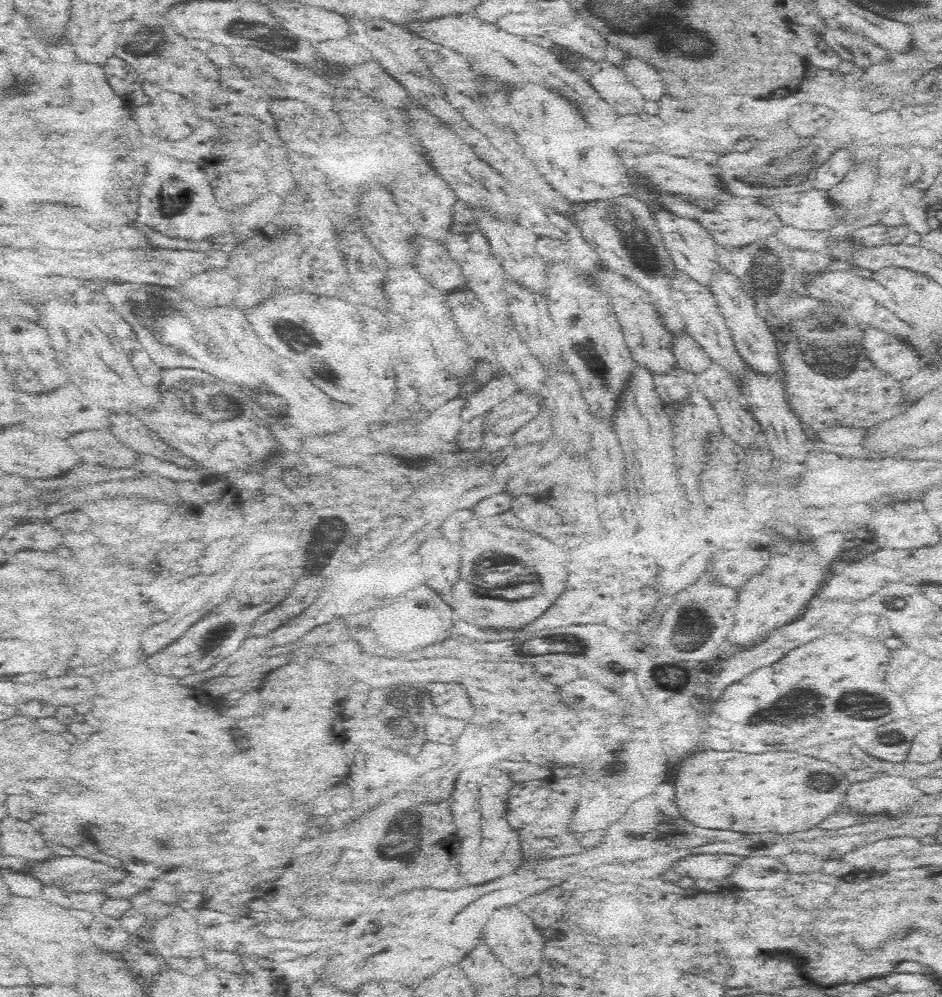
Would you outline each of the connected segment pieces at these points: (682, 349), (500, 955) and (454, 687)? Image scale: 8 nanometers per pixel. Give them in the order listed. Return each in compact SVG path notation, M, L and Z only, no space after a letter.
M677 337L674 346L676 368L680 371L696 375L711 370L714 365L710 358L689 337Z
M518 906L495 910L483 928L480 943L486 945L496 960L502 962L506 972L516 978L536 976L537 970L543 964L546 940L540 934L537 924L528 919Z
M428 683L424 686L430 693L431 701L439 715L456 720L471 722L475 718L475 708L462 684Z

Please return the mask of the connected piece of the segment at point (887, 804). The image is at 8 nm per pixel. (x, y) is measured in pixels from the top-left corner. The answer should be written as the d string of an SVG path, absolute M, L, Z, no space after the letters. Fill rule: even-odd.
M880 777L869 779L864 782L850 783L850 788L846 792L845 802L853 810L857 817L867 817L877 815L877 820L882 820L885 814L899 814L906 806L918 802L923 794L916 790L908 777Z

